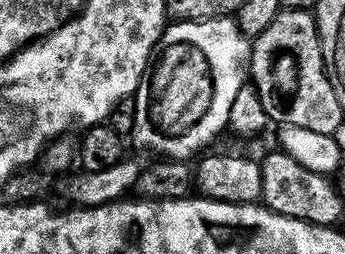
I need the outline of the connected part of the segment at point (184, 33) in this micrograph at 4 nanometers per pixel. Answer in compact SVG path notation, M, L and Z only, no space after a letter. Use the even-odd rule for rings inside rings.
M234 17L210 18L204 22L176 22L168 25L167 31L175 42L195 42L207 58L211 58L211 66L215 66L215 106L211 106L211 114L195 126L195 130L187 130L183 138L167 138L167 130L147 130L147 126L133 126L133 134L143 134L144 151L156 150L156 155L167 160L191 160L194 154L202 155L208 149L207 145L224 129L231 125L231 113L233 112L233 100L237 100L237 92L249 78L249 59L252 43L241 32L238 21Z

